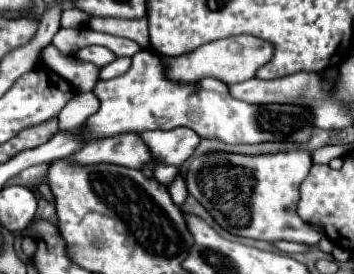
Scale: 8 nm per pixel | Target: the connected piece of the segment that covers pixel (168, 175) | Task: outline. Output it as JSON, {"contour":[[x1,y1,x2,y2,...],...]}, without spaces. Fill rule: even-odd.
{"contour":[[158,165,158,167,154,169,154,177,156,177,156,181,160,181,160,183,166,185,166,187,176,179,176,175,178,175,178,169,172,167,172,165,166,165,166,167]]}

